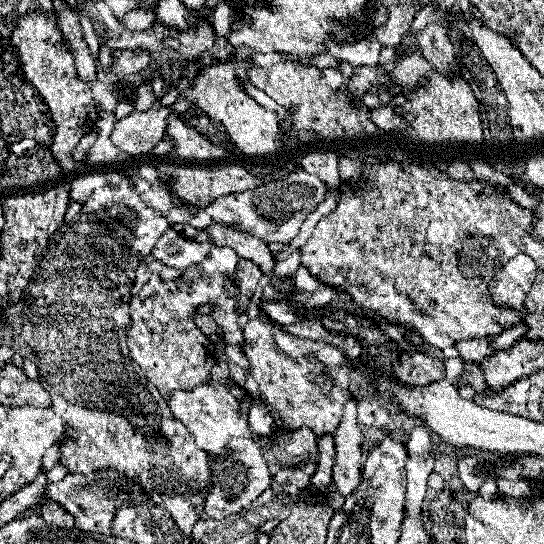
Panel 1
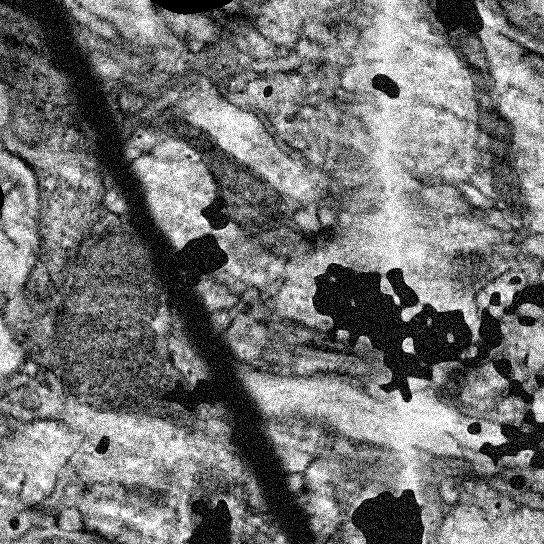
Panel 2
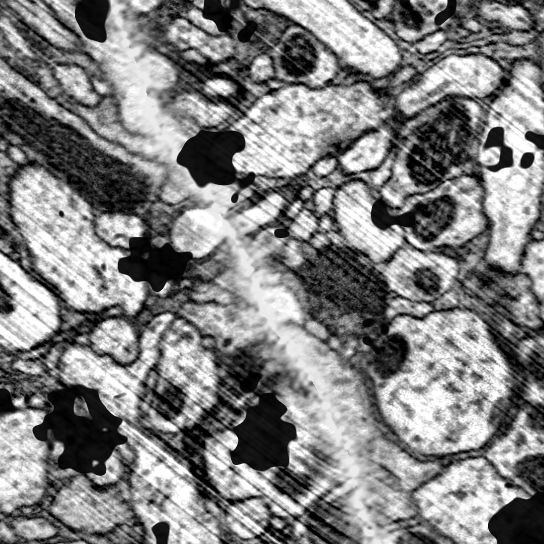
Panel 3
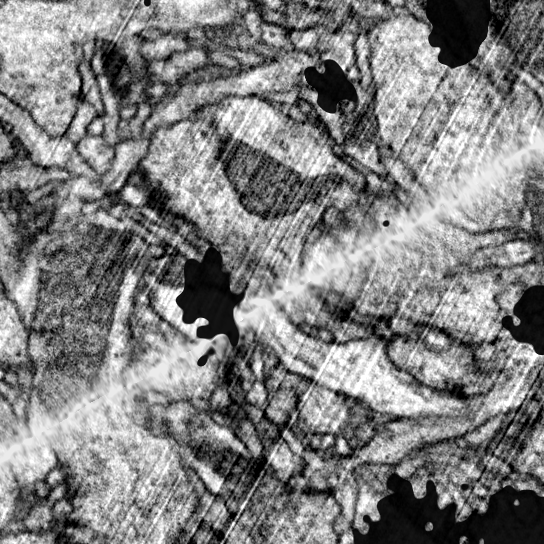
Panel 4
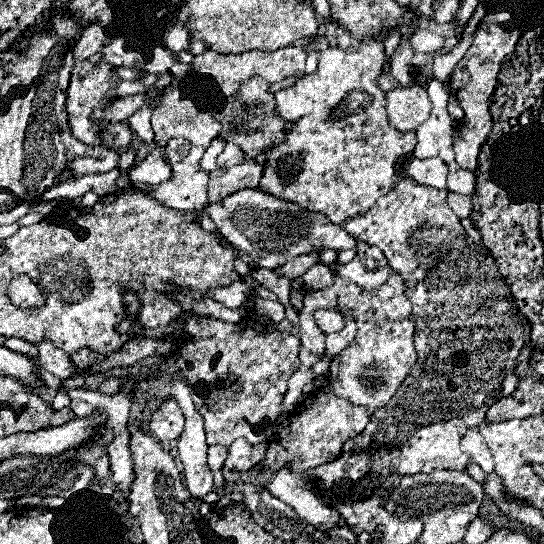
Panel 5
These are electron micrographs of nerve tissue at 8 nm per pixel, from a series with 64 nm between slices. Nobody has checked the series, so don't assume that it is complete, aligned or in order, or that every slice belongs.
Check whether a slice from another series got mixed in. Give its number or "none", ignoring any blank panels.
3

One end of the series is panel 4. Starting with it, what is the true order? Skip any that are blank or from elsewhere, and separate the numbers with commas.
4, 2, 1, 5

